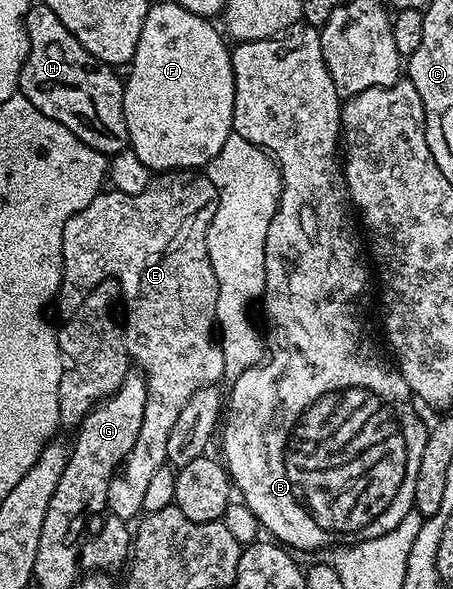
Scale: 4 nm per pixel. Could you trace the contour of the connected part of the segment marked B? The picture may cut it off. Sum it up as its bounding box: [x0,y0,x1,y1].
[219,22,427,552]

